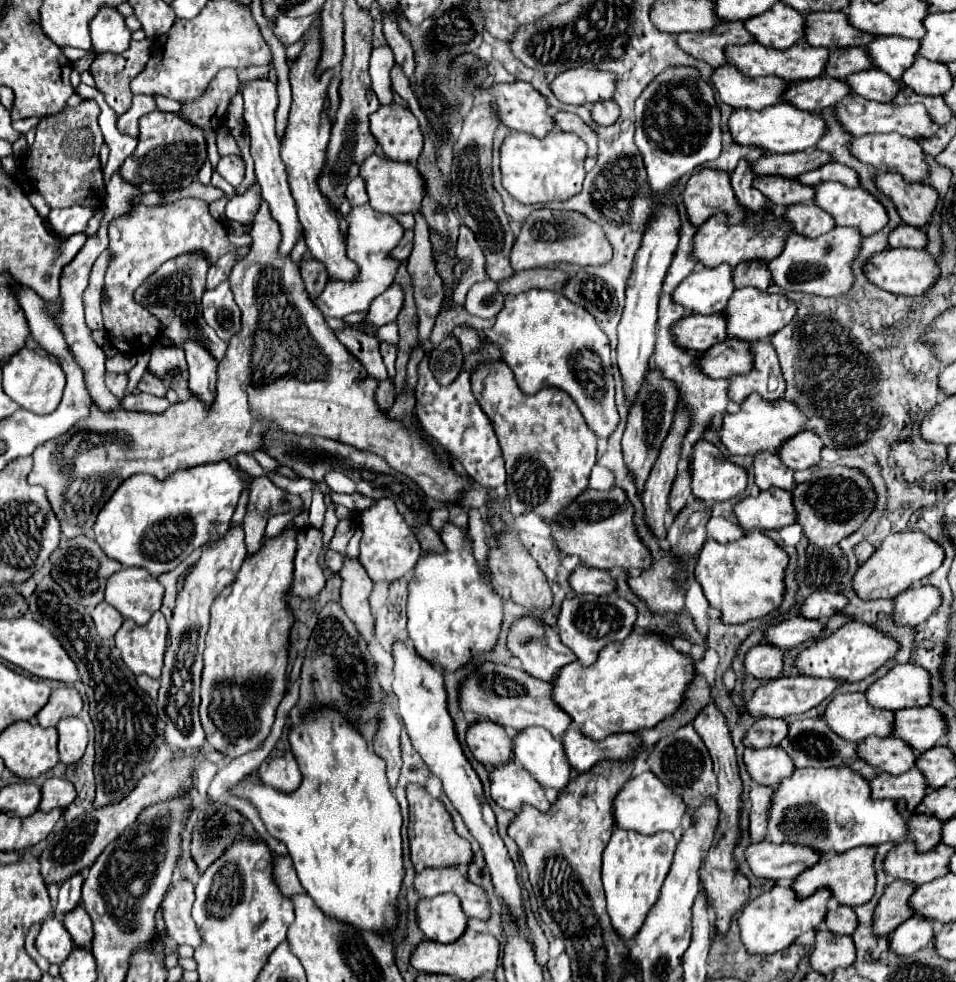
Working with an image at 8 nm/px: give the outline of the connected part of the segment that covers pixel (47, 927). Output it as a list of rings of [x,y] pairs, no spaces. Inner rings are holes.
[[[51,918],[41,924],[35,946],[37,946],[39,954],[45,956],[51,964],[61,964],[69,956],[69,952],[73,948],[73,940],[71,940],[69,932],[65,930],[65,926],[61,924],[61,920]]]

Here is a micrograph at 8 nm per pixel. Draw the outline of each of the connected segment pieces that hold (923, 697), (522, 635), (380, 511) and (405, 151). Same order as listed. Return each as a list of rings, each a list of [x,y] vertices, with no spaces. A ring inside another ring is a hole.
[[[903,664],[891,668],[865,694],[877,708],[901,710],[911,706],[927,706],[931,702],[931,676],[919,664]]]
[[[523,616],[511,626],[507,646],[513,652],[513,656],[517,656],[521,660],[525,672],[529,672],[531,676],[535,676],[539,680],[545,680],[545,682],[553,682],[559,674],[559,668],[577,660],[577,656],[559,640],[557,630],[553,630],[549,626],[543,626],[541,620],[535,620],[531,616]]]
[[[389,498],[375,500],[367,510],[355,514],[355,522],[357,522],[359,530],[363,532],[361,548],[359,548],[361,550],[359,562],[363,564],[363,568],[367,570],[367,574],[371,576],[373,582],[397,580],[417,564],[419,554],[421,554],[419,542],[417,542],[415,534],[403,522],[403,516],[397,512],[393,500],[389,500]]]
[[[399,104],[381,106],[369,116],[371,134],[385,156],[397,162],[415,162],[423,150],[423,134],[409,108]]]

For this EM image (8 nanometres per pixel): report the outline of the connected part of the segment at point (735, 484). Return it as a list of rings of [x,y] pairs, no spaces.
[[[709,442],[695,446],[689,466],[693,474],[693,496],[707,504],[731,500],[747,486],[747,470],[727,460]]]

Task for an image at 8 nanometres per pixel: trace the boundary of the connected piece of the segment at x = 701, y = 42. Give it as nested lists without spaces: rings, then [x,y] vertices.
[[[721,22],[711,32],[703,32],[703,34],[683,32],[677,36],[677,42],[691,56],[705,60],[713,68],[719,68],[727,64],[727,56],[725,56],[727,46],[749,44],[755,42],[755,38],[753,34],[747,32],[743,22]]]

